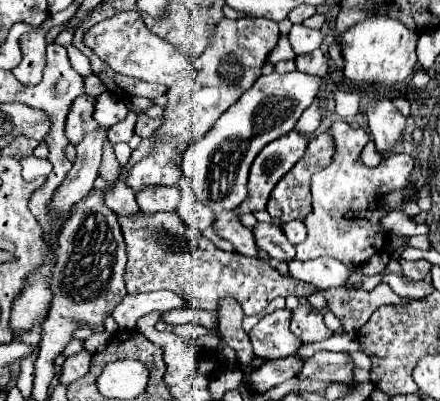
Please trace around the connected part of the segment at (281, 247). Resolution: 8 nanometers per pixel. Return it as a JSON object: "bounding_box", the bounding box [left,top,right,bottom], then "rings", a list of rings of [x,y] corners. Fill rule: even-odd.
{"bounding_box":[251,223,295,261],"rings":[[[255,223],[255,227],[251,229],[255,235],[255,243],[257,247],[267,253],[271,259],[277,261],[291,261],[295,259],[295,247],[287,241],[287,237],[283,237],[281,229],[273,223]]]}

